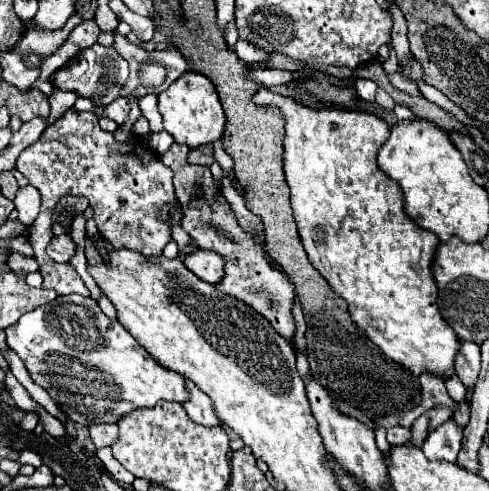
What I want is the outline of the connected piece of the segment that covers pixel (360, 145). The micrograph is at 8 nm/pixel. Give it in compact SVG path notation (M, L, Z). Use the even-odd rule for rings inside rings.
M260 90L258 104L280 106L286 120L284 136L284 176L290 186L290 202L302 246L312 266L326 278L330 288L348 302L352 320L366 332L366 336L394 362L406 366L420 376L424 370L450 376L454 374L454 354L458 352L458 336L442 322L438 314L436 296L438 288L430 274L430 262L438 246L438 236L430 230L416 226L402 210L400 186L382 174L376 164L376 154L384 140L390 136L390 126L376 114L362 110L312 110L298 104L294 98Z

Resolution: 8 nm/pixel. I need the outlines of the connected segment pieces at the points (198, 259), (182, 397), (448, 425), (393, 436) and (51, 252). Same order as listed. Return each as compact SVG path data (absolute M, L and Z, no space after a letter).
M196 250L184 256L188 270L192 270L200 280L208 284L218 284L224 276L224 258L212 250Z
M58 296L54 302L26 312L16 324L6 328L8 346L22 358L32 380L42 386L58 404L58 408L76 424L116 424L122 416L136 408L152 408L158 400L188 402L190 392L180 374L160 366L134 336L114 318L108 318L92 298Z
M448 420L428 434L428 438L422 444L422 452L430 460L456 462L460 444L462 444L462 428L454 420Z
M396 426L396 428L388 430L388 442L390 444L404 444L404 442L410 440L408 436L410 436L410 430L402 428L402 426Z
M66 234L64 236L54 236L50 240L48 248L46 248L48 256L56 262L70 262L70 258L74 256L74 250L76 250L76 246L74 246L72 238L66 236Z

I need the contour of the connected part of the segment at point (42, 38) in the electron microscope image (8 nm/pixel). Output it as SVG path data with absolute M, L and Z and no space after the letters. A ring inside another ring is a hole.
M72 14L62 30L28 30L22 36L22 42L18 42L18 50L14 52L26 54L26 50L34 50L34 54L42 54L42 58L46 58L66 42L70 30L80 22L82 18L78 14Z

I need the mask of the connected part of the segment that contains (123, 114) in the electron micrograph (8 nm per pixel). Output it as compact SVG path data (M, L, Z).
M116 98L112 104L108 104L104 110L100 108L92 108L92 112L98 116L98 118L110 118L114 120L116 124L122 124L128 120L128 112L130 112L130 102L128 98Z

